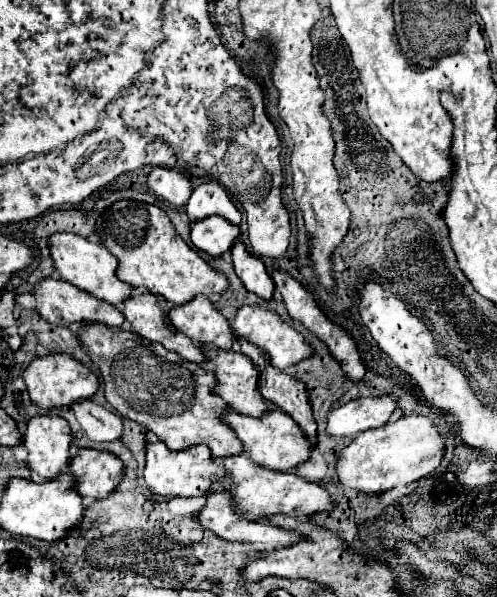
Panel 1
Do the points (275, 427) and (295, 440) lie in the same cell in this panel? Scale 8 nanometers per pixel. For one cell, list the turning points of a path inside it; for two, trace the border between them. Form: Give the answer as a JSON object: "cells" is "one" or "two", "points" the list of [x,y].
{"cells":"one","points":[[281,441]]}

